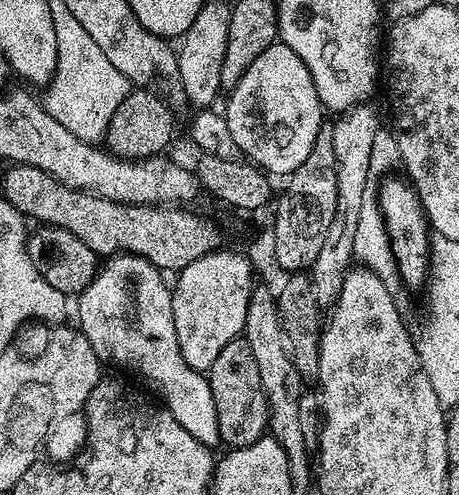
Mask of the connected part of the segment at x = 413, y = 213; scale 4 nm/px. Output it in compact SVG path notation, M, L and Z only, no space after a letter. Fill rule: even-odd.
M391 177L380 187L379 193L377 192L379 211L383 215L383 222L391 240L398 276L403 276L403 281L407 285L422 286L429 276L433 233L429 228L427 212L423 209L418 191L410 180L400 177Z

